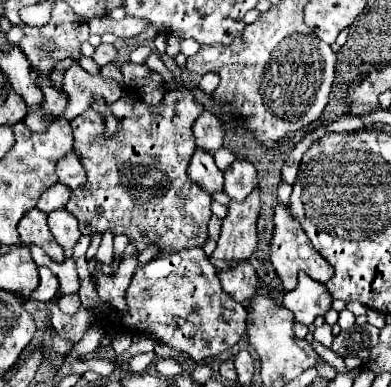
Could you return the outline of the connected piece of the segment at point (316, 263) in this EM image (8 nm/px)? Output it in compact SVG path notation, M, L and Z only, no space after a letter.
M277 203L273 221L275 221L275 229L273 229L273 237L271 237L271 265L273 265L275 273L279 275L283 287L287 291L293 289L297 283L299 271L305 271L311 279L331 279L331 275L333 275L331 265L325 261L323 255L319 255L319 251L311 245L309 237L303 233L303 227L291 217L289 205Z

